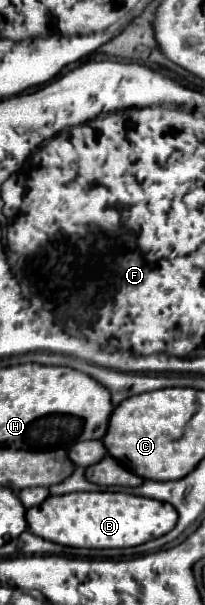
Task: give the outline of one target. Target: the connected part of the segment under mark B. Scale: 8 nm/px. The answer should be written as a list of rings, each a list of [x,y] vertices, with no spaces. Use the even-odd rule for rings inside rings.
[[[96,491],[48,497],[42,505],[30,507],[26,511],[26,521],[30,533],[52,543],[86,549],[122,549],[136,547],[150,539],[166,535],[170,529],[174,529],[178,513],[170,503],[156,499],[136,497],[128,493]]]

